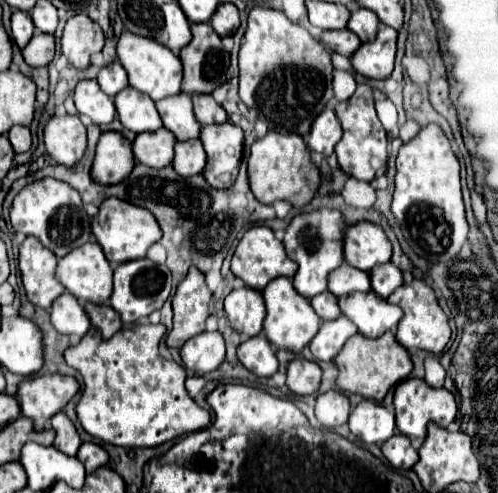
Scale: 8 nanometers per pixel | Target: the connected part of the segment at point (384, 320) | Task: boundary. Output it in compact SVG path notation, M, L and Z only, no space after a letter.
M353 292L341 296L339 308L357 326L359 334L367 338L379 338L381 334L395 330L403 316L399 306L389 304L375 292Z

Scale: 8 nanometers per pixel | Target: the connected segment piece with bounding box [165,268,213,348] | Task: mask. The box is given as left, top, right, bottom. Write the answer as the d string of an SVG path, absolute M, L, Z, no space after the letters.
M189 268L189 274L173 296L173 330L165 340L169 348L181 348L187 340L205 330L211 296L205 276L197 268Z

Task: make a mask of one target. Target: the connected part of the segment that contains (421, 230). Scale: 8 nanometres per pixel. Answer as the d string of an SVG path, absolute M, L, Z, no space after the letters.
M437 124L421 128L411 142L401 146L391 212L417 256L433 264L447 264L459 256L469 232L459 186L459 160Z

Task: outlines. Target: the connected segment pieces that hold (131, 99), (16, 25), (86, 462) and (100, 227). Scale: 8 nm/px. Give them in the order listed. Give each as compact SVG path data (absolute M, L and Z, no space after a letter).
M127 86L115 96L115 108L121 124L135 134L155 132L163 126L155 102L131 86Z
M15 10L13 16L11 16L11 34L13 34L13 40L19 48L25 48L27 42L31 40L35 32L35 26L33 26L33 20L29 16L29 12L23 12L23 10Z
M85 442L85 444L81 444L81 448L77 452L77 460L81 460L81 464L85 466L87 474L91 474L93 470L97 470L97 468L101 468L101 466L107 464L109 454L99 444Z
M119 198L103 200L103 204L99 206L99 214L91 222L91 230L111 264L123 264L129 260L145 258L149 246L161 238L161 228L151 212Z

